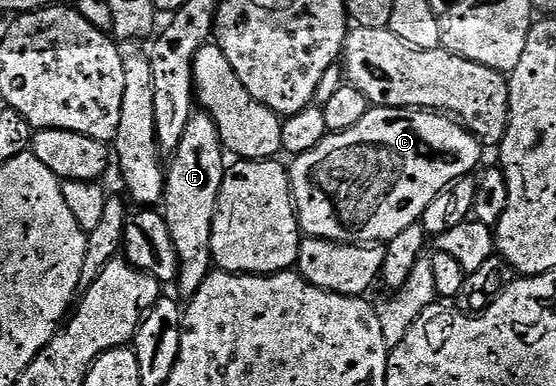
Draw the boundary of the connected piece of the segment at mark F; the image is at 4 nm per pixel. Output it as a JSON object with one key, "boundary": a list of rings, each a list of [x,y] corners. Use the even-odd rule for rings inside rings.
{"boundary":[[[194,114],[187,122],[187,128],[184,130],[183,137],[179,140],[178,148],[172,153],[171,160],[174,161],[168,164],[168,171],[165,173],[164,215],[178,255],[176,285],[178,284],[179,290],[183,292],[183,297],[186,298],[196,295],[204,282],[204,278],[209,276],[212,271],[212,257],[210,255],[212,222],[216,214],[220,186],[224,182],[224,174],[228,167],[228,160],[225,160],[227,157],[224,155],[217,124],[210,119],[209,115],[201,115]]]}

